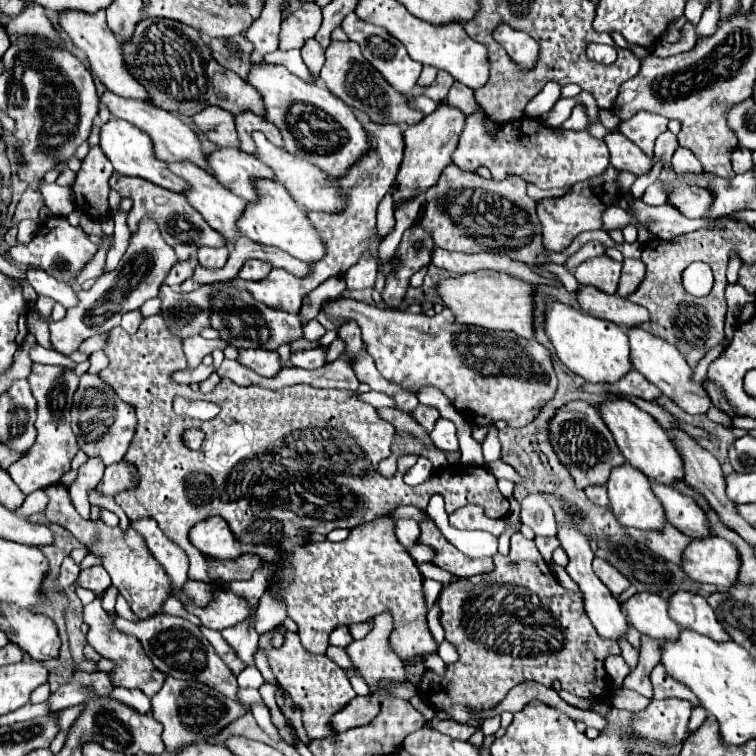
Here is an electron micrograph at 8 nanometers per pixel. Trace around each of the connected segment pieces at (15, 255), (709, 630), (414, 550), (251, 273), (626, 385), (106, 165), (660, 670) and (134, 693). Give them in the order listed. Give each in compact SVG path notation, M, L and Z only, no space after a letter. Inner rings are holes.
M49 218L47 224L41 226L37 236L29 244L19 244L9 250L13 262L17 264L35 264L41 266L45 272L55 276L57 280L69 280L73 274L79 274L83 266L95 256L97 246L89 240L89 236L83 232L83 228L73 228L67 218ZM47 224L53 224L53 228L47 228Z
M691 592L673 594L669 598L669 614L677 624L681 624L681 628L705 634L715 642L731 640L725 628L717 622L715 612L707 604L707 600L697 594L691 594Z
M415 544L415 546L409 546L409 548L405 548L405 550L409 552L409 556L411 556L417 564L421 564L421 562L431 562L431 558L433 558L433 550L431 550L429 546Z
M247 260L245 266L239 270L239 278L243 278L243 280L263 280L271 270L273 270L273 266L269 262Z
M633 370L631 374L627 374L627 378L623 378L623 382L615 384L613 388L619 390L619 392L623 392L623 394L639 396L639 398L649 400L649 402L655 402L655 400L661 398L659 390L651 382L647 382L647 378L643 374L639 374L637 370Z
M99 146L91 148L85 156L81 170L71 186L75 194L75 206L95 218L109 216L109 176L113 174L111 160L103 154Z
M661 664L655 666L655 670L651 674L651 682L653 682L655 698L681 698L681 700L691 702L691 706L699 706L697 696L691 690L687 690L687 686L683 686L675 678L671 678Z
M113 688L109 698L137 710L139 714L147 714L151 712L151 700L147 700L147 696L139 694L139 690L123 690L123 688Z

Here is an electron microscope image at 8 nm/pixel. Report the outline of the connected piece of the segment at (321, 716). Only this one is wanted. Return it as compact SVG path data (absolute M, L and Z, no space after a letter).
M271 632L263 634L259 644L267 652L271 670L273 670L281 690L285 690L293 698L293 702L297 702L301 706L307 736L311 740L315 740L315 738L327 738L327 734L335 734L331 730L331 726L327 726L329 718L355 698L355 690L351 688L347 672L343 668L339 668L335 662L331 662L327 656L315 656L315 654L309 654L307 650L303 650L297 634L287 634L285 644L277 650L271 648L269 638L271 638Z

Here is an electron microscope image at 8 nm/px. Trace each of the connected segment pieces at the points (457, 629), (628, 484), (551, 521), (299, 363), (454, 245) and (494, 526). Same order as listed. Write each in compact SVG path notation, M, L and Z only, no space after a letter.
M519 532L511 536L511 552L509 556L495 556L497 570L487 576L471 576L459 578L441 590L441 624L445 628L445 638L457 646L459 662L447 666L445 676L437 676L427 670L425 678L419 684L419 694L435 708L447 712L457 722L471 722L477 726L481 720L471 718L471 710L489 710L497 706L507 692L525 682L533 680L545 686L551 686L553 680L561 682L561 688L579 698L609 698L613 692L613 684L605 672L605 658L611 654L621 654L615 640L599 638L591 620L583 610L583 592L581 590L565 590L555 580L553 572L545 564L545 570L539 568L535 558L541 558L533 540L523 538Z
M623 464L615 472L611 472L611 478L607 482L609 498L611 498L611 510L617 522L625 528L637 528L637 530L651 530L661 532L667 526L667 518L663 512L663 504L651 490L649 478L643 478L639 470L631 470L631 466Z
M541 492L529 494L521 502L521 514L519 514L519 518L537 536L553 536L553 534L557 534L553 508L549 506L549 502L545 500L545 496Z
M313 348L313 350L299 350L291 354L291 364L305 370L315 370L325 364L327 348Z
M449 164L441 174L439 184L433 186L433 190L427 190L425 198L427 198L427 206L421 216L421 226L431 232L439 248L451 252L507 254L509 258L521 260L529 266L547 264L547 262L563 264L579 246L597 240L605 248L616 247L621 250L625 258L641 258L641 250L643 250L641 242L618 244L605 230L583 232L563 252L547 250L541 240L543 230L537 218L537 202L527 196L527 182L523 182L523 178L505 178L501 182L493 178L485 180L477 174L463 174L457 166Z
M465 506L451 514L451 526L459 530L485 530L493 536L501 536L507 530L507 522L503 519L491 519L485 516L481 506Z

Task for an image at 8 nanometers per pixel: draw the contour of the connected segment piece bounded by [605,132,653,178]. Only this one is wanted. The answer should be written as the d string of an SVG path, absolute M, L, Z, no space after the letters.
M621 132L607 134L605 144L609 146L613 168L627 170L627 172L635 174L637 178L651 172L653 160L647 158L647 154L639 146L635 146L629 138L625 138Z

